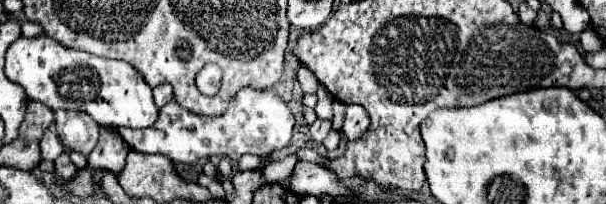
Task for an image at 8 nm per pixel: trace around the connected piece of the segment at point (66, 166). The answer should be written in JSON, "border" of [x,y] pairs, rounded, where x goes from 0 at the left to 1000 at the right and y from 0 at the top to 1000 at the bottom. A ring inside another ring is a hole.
{"border":[[[109,740],[106,760],[102,760],[102,779],[99,789],[92,789],[89,799],[92,809],[92,848],[102,868],[102,877],[119,877],[122,858],[125,858],[125,809],[116,789],[116,750]]]}

